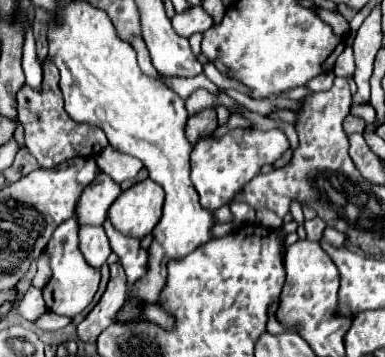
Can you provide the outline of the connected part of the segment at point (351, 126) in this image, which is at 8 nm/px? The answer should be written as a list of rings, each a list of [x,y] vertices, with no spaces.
[[[349,114],[349,116],[345,118],[345,122],[343,122],[343,130],[345,130],[347,134],[353,134],[353,132],[363,132],[363,130],[365,130],[365,122],[363,122],[361,118],[357,118],[357,116]]]

